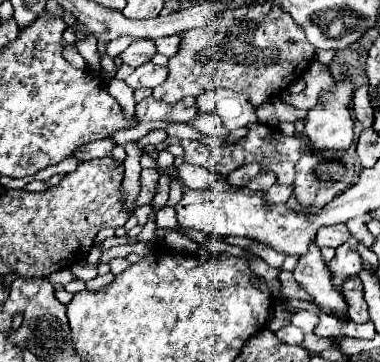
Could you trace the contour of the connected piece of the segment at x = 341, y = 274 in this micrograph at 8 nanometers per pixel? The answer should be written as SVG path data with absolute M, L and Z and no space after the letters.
M351 234L351 238L337 248L335 258L329 262L329 270L333 272L333 284L337 288L341 288L341 280L345 280L345 276L357 274L361 270L363 260L361 260L359 250L357 250L359 244L361 242L357 238L353 238L353 234Z

